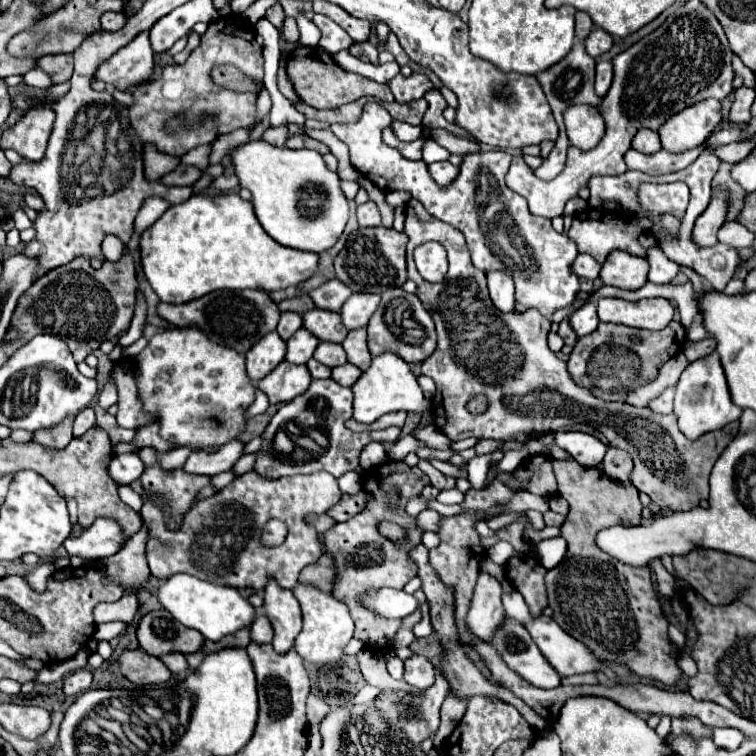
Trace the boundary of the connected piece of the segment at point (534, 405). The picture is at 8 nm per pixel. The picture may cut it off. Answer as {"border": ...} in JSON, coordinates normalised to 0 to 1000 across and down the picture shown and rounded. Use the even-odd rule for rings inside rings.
{"border":[[[538,269],[534,275],[537,283],[537,299],[534,310],[540,312],[537,325],[537,341],[540,341],[540,368],[553,376],[550,392],[558,397],[561,407],[566,407],[571,423],[577,426],[579,439],[579,460],[577,466],[558,479],[558,495],[571,500],[577,508],[577,521],[571,526],[571,548],[577,550],[577,563],[598,582],[616,582],[616,579],[656,579],[656,582],[675,582],[683,571],[693,571],[698,577],[714,577],[725,571],[738,571],[741,566],[749,566],[754,561],[778,561],[786,563],[791,571],[796,571],[804,581],[804,587],[820,595],[828,595],[836,603],[836,624],[833,638],[852,653],[860,656],[865,667],[870,667],[876,675],[886,677],[902,677],[915,675],[926,669],[929,661],[937,661],[937,630],[942,624],[944,611],[955,601],[955,595],[971,582],[971,574],[963,574],[958,569],[947,569],[939,574],[931,574],[926,582],[913,585],[894,561],[892,548],[865,548],[860,540],[841,540],[828,532],[802,532],[794,526],[786,526],[780,516],[765,511],[751,489],[749,479],[743,479],[733,466],[728,466],[722,444],[728,439],[728,423],[717,418],[712,410],[698,410],[693,415],[677,413],[667,415],[661,413],[646,392],[643,381],[643,362],[632,357],[624,349],[622,333],[616,328],[614,310],[585,294],[570,288],[558,294],[553,291],[548,272]],[[561,320],[582,320],[593,333],[593,360],[587,373],[571,376],[563,373],[545,344],[545,333],[550,325]],[[630,521],[640,521],[646,526],[646,542],[640,548],[622,548],[616,542],[616,532],[627,526]]]}

